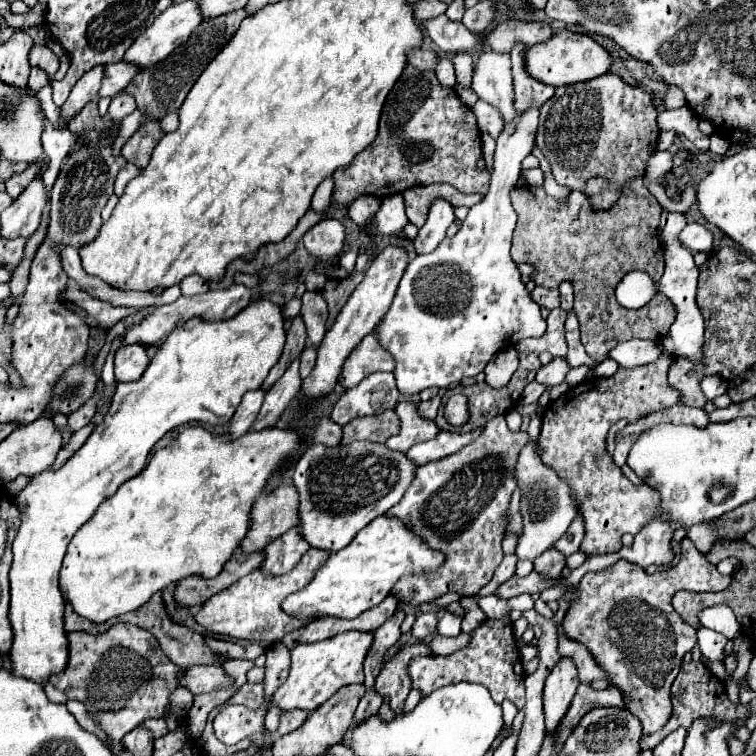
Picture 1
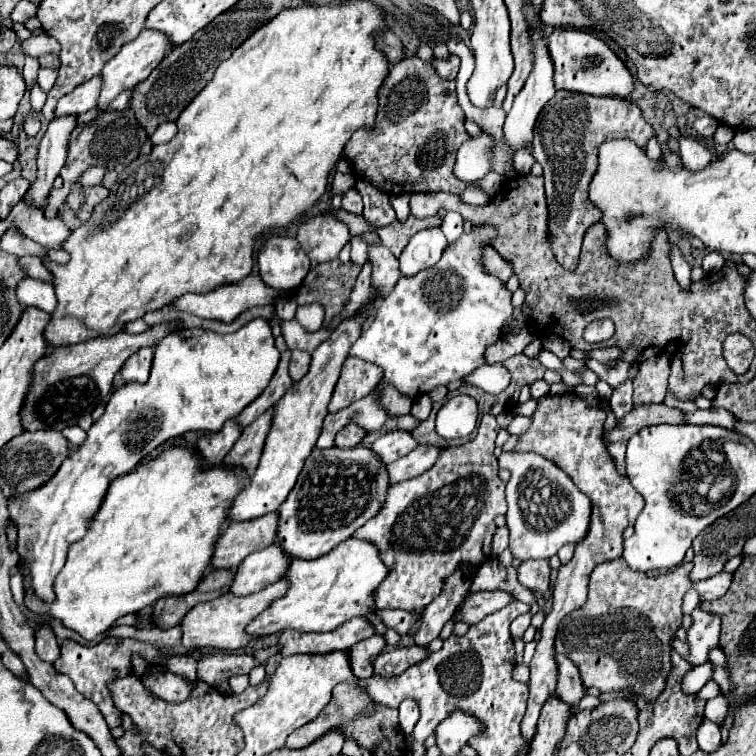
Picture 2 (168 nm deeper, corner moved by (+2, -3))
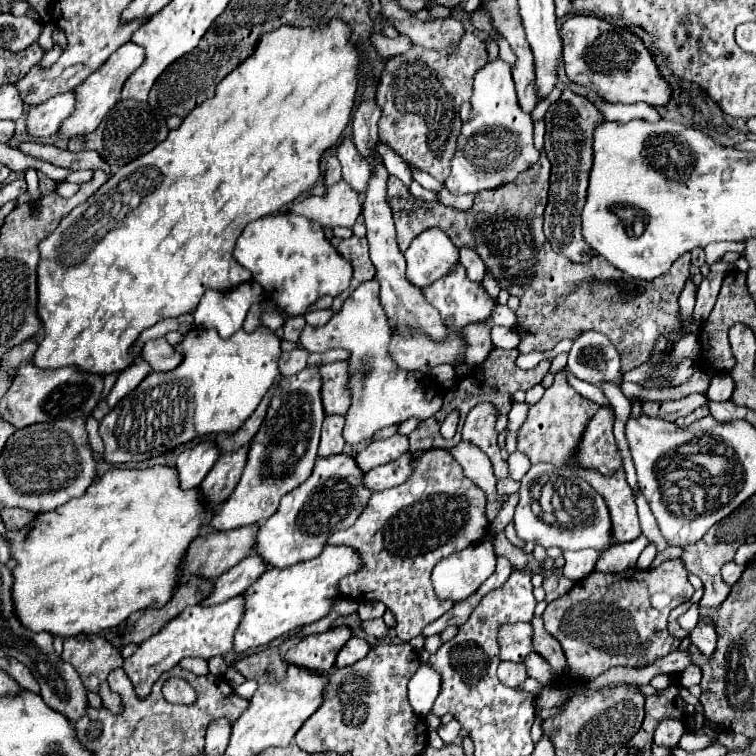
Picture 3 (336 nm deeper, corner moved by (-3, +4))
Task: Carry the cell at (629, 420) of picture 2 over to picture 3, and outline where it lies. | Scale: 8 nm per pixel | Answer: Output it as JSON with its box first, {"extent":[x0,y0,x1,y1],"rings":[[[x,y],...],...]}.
{"extent":[576,407,620,475],"rings":[[[602,407],[598,413],[590,419],[590,425],[586,427],[582,449],[578,449],[576,461],[582,467],[596,469],[602,475],[612,475],[620,465],[620,453],[616,449],[616,441],[612,435],[614,427],[614,407]]]}

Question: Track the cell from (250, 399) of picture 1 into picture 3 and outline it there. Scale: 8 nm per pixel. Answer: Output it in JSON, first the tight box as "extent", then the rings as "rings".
{"extent":[176,441,220,489],"rings":[[[200,441],[182,451],[176,459],[182,489],[198,487],[218,457],[220,449],[216,441]]]}

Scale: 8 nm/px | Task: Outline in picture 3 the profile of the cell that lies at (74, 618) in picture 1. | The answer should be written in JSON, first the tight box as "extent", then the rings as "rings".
{"extent":[232,647,286,683],"rings":[[[268,647],[260,653],[252,653],[248,657],[242,657],[234,661],[232,665],[236,671],[240,671],[246,679],[256,679],[258,683],[274,683],[280,681],[286,673],[286,663],[280,659],[278,647]]]}

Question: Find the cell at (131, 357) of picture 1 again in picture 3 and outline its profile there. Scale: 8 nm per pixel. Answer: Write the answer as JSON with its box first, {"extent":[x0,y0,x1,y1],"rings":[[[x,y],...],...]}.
{"extent":[140,339,180,373],"rings":[[[164,339],[146,341],[140,357],[152,367],[152,371],[158,371],[158,373],[170,371],[180,365],[180,353],[174,353],[174,347]]]}

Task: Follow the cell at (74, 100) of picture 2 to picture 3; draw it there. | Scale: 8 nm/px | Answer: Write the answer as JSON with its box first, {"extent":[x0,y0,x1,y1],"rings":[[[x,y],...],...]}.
{"extent":[28,91,76,137],"rings":[[[74,91],[58,93],[50,101],[36,105],[28,113],[28,133],[34,137],[48,137],[54,135],[60,123],[70,117],[76,109],[76,95]]]}

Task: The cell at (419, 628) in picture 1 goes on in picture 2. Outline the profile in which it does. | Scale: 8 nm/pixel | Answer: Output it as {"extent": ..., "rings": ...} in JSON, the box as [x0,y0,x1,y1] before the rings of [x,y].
{"extent":[415,568,473,646],"rings":[[[469,568],[453,572],[453,576],[447,576],[443,580],[443,590],[441,594],[425,608],[421,628],[415,634],[415,644],[417,646],[427,646],[431,640],[435,640],[445,626],[445,622],[451,620],[455,610],[463,604],[471,590],[473,582],[473,572]]]}

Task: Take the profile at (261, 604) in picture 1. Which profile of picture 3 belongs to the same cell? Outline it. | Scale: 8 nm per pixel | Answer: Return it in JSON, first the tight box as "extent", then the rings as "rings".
{"extent":[122,595,246,697],"rings":[[[244,595],[232,597],[230,601],[220,603],[220,605],[198,603],[198,605],[186,607],[178,617],[174,617],[174,621],[170,621],[170,625],[166,625],[166,629],[160,629],[154,637],[146,639],[138,647],[138,651],[124,661],[122,669],[134,683],[136,693],[140,697],[150,693],[150,687],[154,685],[154,681],[164,671],[170,671],[172,667],[176,667],[182,657],[210,659],[214,655],[226,655],[234,647],[234,633],[244,617],[244,607],[246,607]]]}

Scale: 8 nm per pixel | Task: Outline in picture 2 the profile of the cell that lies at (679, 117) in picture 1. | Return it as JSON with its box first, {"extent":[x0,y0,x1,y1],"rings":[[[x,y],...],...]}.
{"extent":[715,124,735,144],"rings":[[[719,124],[717,132],[715,132],[715,142],[719,142],[719,144],[729,144],[729,142],[733,140],[733,136],[735,136],[735,130],[733,130],[733,128],[729,128],[729,126],[725,126],[725,124]]]}

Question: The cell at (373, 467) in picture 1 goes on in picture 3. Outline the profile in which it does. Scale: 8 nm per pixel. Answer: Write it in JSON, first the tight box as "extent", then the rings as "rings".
{"extent":[256,453,372,567],"rings":[[[340,453],[334,457],[318,457],[312,475],[298,489],[286,493],[274,517],[260,525],[256,551],[270,567],[290,567],[314,559],[322,553],[330,535],[354,525],[368,507],[370,495],[372,489],[364,485],[364,471],[352,455]]]}

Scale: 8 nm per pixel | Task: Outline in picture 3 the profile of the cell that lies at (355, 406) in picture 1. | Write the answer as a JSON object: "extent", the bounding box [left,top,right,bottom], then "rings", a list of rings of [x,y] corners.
{"extent":[318,415,344,457],"rings":[[[326,415],[324,425],[322,425],[320,449],[318,449],[320,457],[330,457],[330,455],[342,453],[342,449],[344,449],[342,427],[344,427],[344,415]]]}

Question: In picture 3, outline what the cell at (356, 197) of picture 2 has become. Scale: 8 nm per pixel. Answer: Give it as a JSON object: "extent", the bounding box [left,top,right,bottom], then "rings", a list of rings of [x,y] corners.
{"extent":[336,139,370,201],"rings":[[[344,139],[340,143],[336,157],[342,163],[342,179],[360,195],[360,201],[364,201],[370,181],[370,169],[366,161],[362,161],[362,155],[354,149],[354,143],[350,139]]]}

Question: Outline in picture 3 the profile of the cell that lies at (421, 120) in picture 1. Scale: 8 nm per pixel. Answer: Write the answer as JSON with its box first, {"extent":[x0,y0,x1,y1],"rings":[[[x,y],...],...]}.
{"extent":[376,31,486,181],"rings":[[[470,31],[464,33],[456,51],[446,53],[414,45],[410,51],[392,57],[376,89],[376,105],[382,111],[378,139],[396,151],[410,167],[418,167],[434,179],[446,181],[462,129],[460,105],[470,101],[472,77],[486,63],[486,43]]]}

